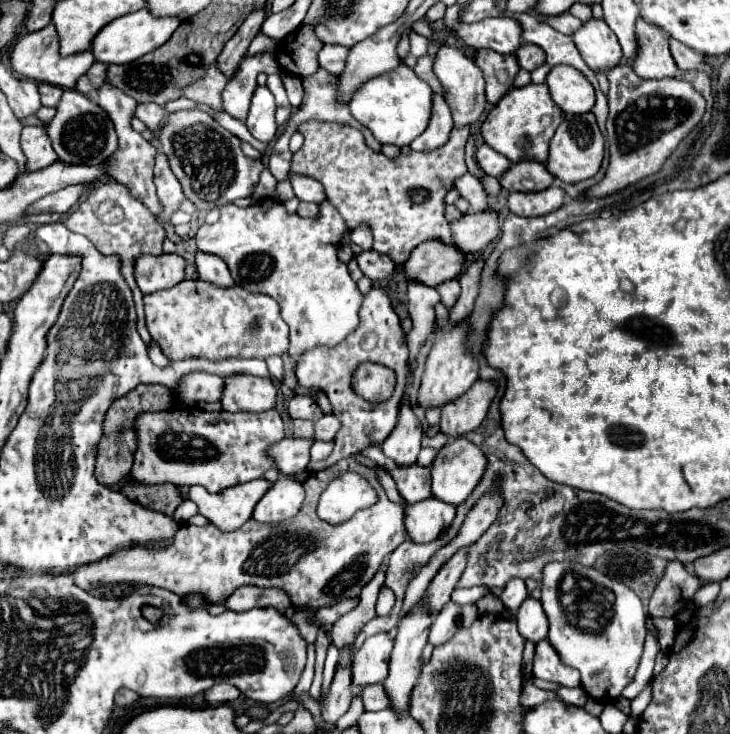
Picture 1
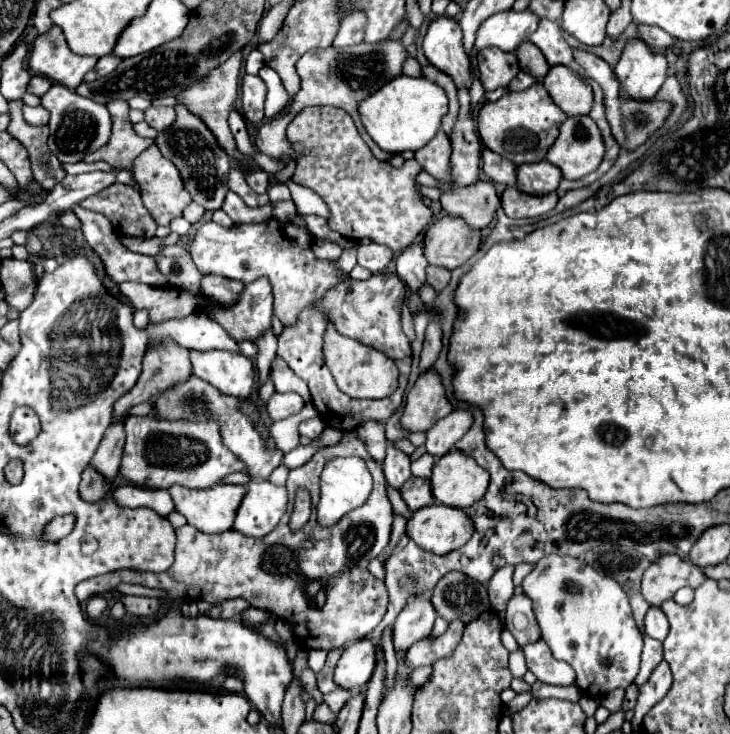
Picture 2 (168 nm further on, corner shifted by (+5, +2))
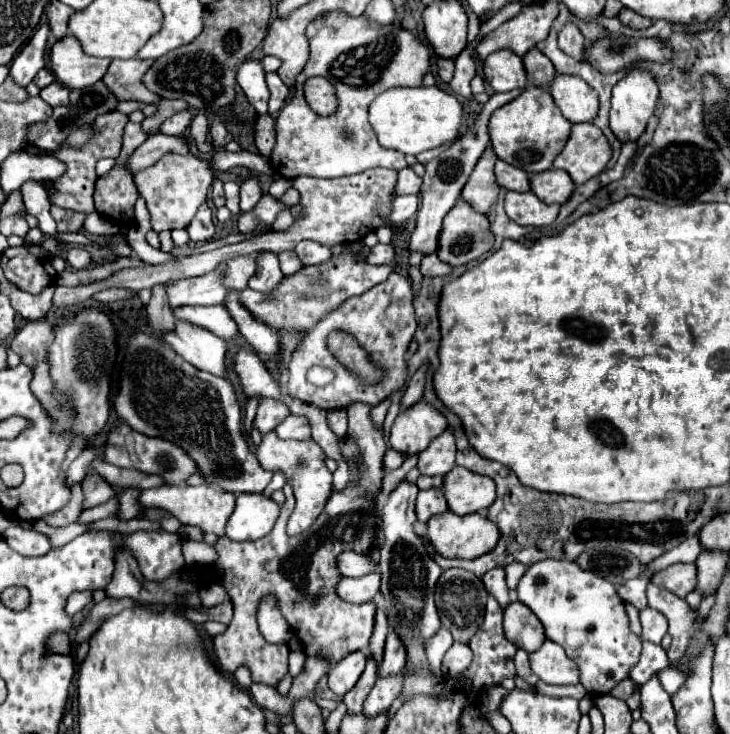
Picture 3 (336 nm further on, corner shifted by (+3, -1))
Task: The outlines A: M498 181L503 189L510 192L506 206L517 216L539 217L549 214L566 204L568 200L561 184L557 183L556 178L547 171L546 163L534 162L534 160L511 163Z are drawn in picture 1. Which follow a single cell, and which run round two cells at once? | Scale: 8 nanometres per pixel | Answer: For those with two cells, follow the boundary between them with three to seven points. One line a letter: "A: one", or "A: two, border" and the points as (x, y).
A: two, border (557, 183), (537, 191), (522, 192), (513, 190), (510, 193)

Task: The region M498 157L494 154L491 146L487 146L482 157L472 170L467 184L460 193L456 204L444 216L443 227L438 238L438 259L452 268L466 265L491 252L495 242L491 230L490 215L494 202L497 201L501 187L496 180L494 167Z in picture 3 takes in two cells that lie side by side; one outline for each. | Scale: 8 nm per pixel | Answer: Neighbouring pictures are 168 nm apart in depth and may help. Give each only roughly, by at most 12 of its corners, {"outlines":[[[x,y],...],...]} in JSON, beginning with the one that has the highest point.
{"outlines":[[[487,146],[460,193],[474,211],[490,215],[501,192],[498,157]],[[458,198],[444,216],[438,259],[452,268],[491,252],[490,217]]]}

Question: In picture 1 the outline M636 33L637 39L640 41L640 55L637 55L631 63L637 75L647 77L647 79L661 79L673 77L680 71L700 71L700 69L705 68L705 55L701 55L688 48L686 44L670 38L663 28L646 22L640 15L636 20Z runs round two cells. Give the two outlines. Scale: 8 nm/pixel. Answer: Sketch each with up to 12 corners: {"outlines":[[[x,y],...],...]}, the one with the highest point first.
{"outlines":[[[639,15],[637,75],[661,79],[679,74],[670,36]],[[670,38],[678,71],[700,71],[705,55]]]}

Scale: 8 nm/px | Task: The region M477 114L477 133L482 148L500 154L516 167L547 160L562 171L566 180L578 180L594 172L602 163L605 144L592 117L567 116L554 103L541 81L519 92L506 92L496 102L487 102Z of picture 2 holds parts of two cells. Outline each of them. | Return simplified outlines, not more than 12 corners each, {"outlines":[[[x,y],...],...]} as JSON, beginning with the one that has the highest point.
{"outlines":[[[541,81],[486,101],[482,148],[545,160],[568,118]],[[568,116],[546,156],[566,180],[602,163],[592,117]]]}

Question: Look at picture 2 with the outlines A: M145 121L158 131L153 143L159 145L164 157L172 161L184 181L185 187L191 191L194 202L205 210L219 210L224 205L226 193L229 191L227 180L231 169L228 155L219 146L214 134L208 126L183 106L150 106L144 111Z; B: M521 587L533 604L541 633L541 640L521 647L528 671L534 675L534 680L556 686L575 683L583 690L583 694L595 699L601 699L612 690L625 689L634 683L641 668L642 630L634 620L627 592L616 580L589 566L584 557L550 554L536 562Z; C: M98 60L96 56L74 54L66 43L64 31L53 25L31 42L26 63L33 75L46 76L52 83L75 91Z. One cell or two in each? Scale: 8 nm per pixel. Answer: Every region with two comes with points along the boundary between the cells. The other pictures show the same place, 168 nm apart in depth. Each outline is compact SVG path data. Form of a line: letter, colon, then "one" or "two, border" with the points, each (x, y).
A: two, border (175, 108), (175, 120), (170, 126), (159, 133)
B: two, border (541, 640), (557, 659), (565, 661), (571, 667), (574, 671), (575, 682)
C: one

